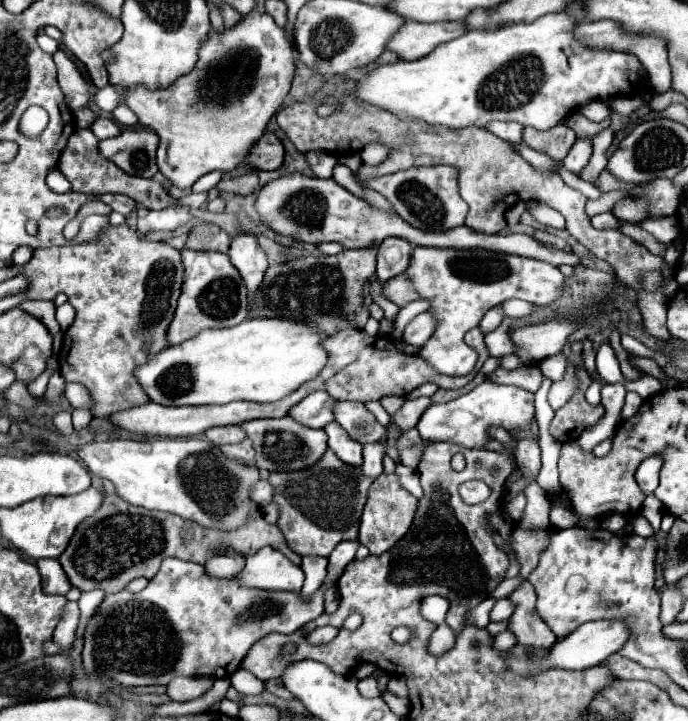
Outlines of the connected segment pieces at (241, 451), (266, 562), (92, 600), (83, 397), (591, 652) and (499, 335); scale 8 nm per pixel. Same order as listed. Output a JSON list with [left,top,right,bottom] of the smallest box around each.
[[222,439,254,463],[236,547,304,593],[76,589,106,639],[64,383,92,409],[508,619,630,675],[486,318,516,357]]

